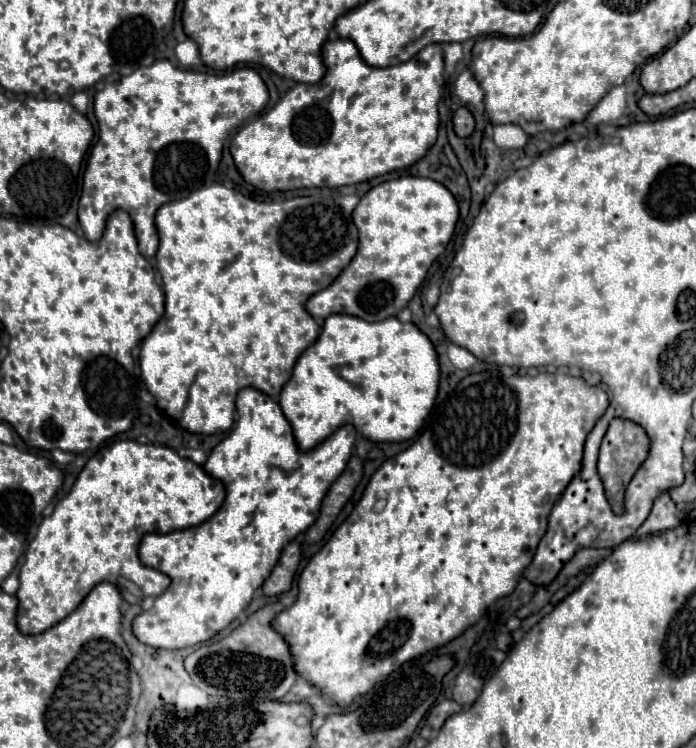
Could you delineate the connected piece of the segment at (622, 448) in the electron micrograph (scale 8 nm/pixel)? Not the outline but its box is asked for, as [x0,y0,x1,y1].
[598,419,650,513]

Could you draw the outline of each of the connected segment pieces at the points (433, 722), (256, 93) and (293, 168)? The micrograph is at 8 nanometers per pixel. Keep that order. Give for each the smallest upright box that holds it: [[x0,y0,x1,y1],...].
[[426,699,462,731],[78,59,268,257],[230,39,444,191]]

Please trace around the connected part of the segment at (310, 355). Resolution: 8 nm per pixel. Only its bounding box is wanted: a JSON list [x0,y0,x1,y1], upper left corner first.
[278,315,438,451]

